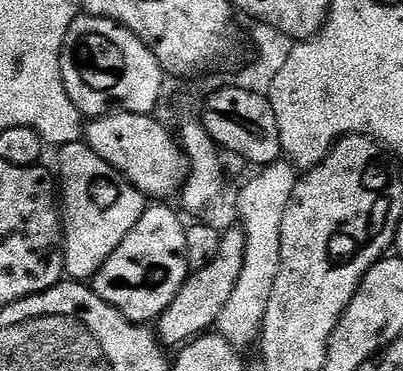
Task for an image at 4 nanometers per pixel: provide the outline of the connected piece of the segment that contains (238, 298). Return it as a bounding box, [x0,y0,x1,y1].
[215,162,299,350]

